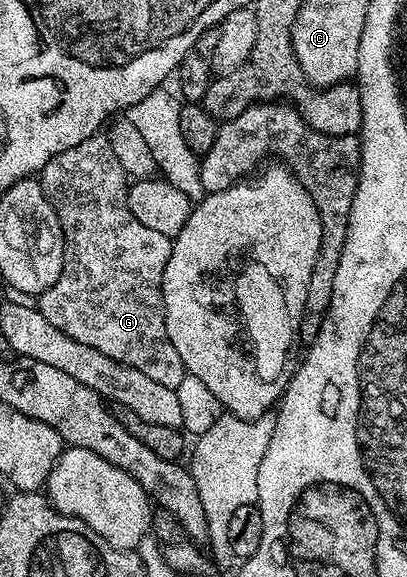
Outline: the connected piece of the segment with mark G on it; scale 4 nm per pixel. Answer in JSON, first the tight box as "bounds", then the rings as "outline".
{"bounds":[36,133,187,388],"outline":[[[98,133],[87,137],[87,141],[79,141],[79,145],[71,149],[63,149],[63,153],[47,161],[39,173],[39,182],[59,217],[65,238],[65,260],[59,281],[55,281],[55,285],[36,300],[37,310],[51,321],[51,325],[55,325],[55,329],[67,333],[67,337],[139,369],[139,373],[147,373],[147,377],[151,377],[151,381],[159,381],[159,385],[177,388],[187,372],[179,353],[175,353],[175,345],[171,345],[171,337],[167,337],[161,292],[163,269],[167,269],[167,261],[171,257],[173,239],[163,233],[155,233],[155,229],[147,229],[147,225],[140,223],[131,213],[130,184],[108,138]]]}

